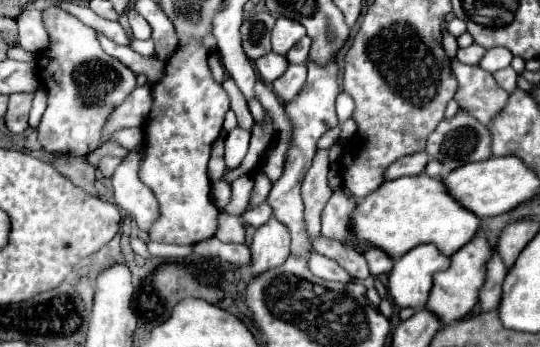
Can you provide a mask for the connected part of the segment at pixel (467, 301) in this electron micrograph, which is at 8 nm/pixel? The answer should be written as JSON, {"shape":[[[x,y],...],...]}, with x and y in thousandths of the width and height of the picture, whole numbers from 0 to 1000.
{"shape":[[[887,663],[850,726],[835,738],[835,767],[820,784],[809,784],[802,801],[802,836],[787,876],[791,893],[806,899],[820,934],[835,934],[843,922],[861,916],[880,876],[887,870],[887,836],[898,818],[902,755],[913,744],[913,715],[894,663]]]}

